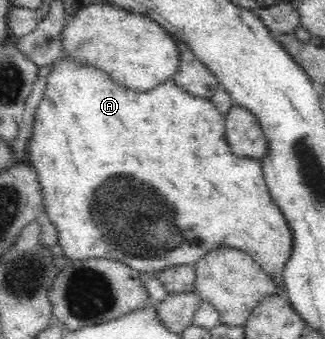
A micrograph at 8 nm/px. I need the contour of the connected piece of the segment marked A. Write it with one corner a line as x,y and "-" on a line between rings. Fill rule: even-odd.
62,49
61,55
51,64
44,80
44,92
35,109
34,119
31,124
32,133
29,137
28,154
30,163
37,169
43,194
45,212
50,215
50,221
58,230
58,244
64,247
64,255
79,261
88,259
108,259
121,262
139,272
154,273
169,266
195,264
197,260
208,254
216,246
232,246
250,254
252,259
262,265
262,270
274,277
278,283
278,290
283,293
283,278
281,272
284,263
290,258
292,252
292,233
278,206
271,200
268,193
261,161
255,158
236,156
225,139
224,117
210,99
190,94
176,85
173,79
161,82
152,90
138,92
124,85
118,85
108,72
88,65
78,59
72,59

